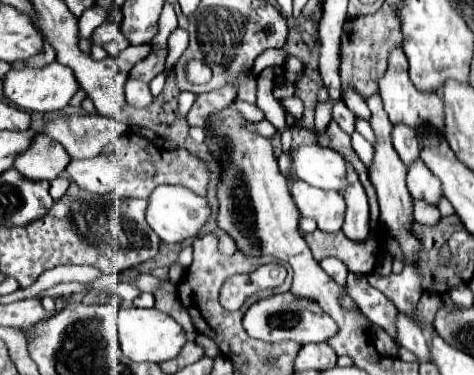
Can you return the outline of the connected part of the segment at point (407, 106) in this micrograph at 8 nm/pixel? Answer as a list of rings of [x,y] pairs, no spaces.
[[[393,48],[389,54],[389,66],[385,76],[379,80],[379,96],[383,100],[383,108],[389,114],[389,120],[395,122],[407,122],[413,130],[431,126],[439,132],[443,132],[443,102],[437,92],[421,92],[415,88],[415,84],[409,80],[407,74],[407,58],[401,48]]]

